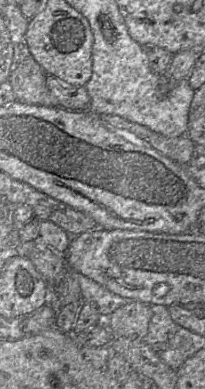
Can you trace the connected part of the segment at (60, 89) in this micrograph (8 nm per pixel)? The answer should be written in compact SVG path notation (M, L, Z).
M46 74L46 85L57 106L72 111L90 110L91 99L85 86L73 86L51 74Z

